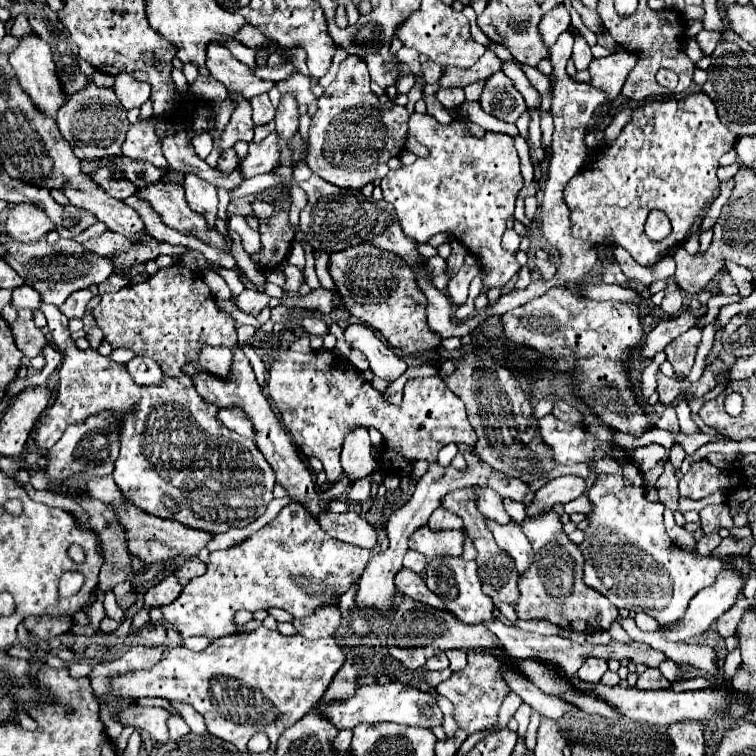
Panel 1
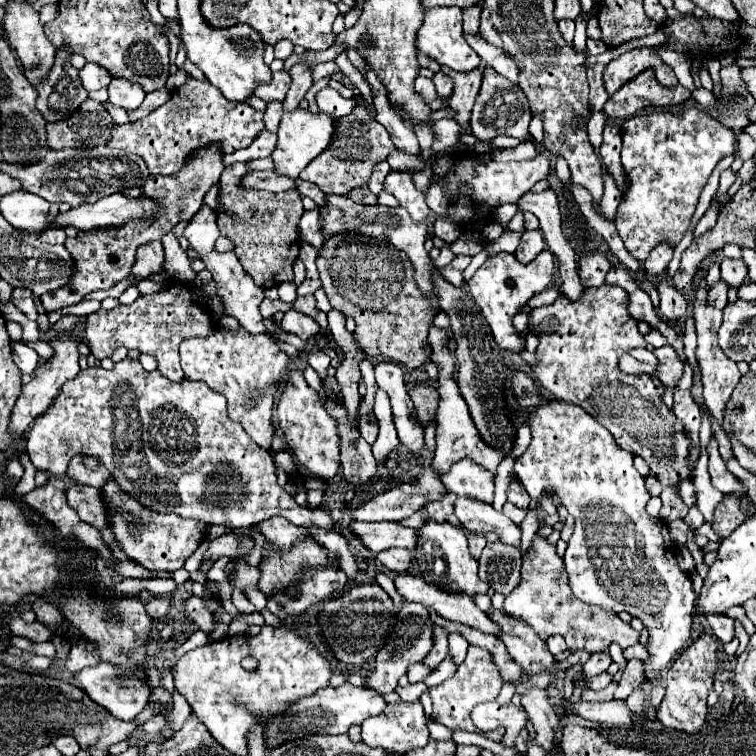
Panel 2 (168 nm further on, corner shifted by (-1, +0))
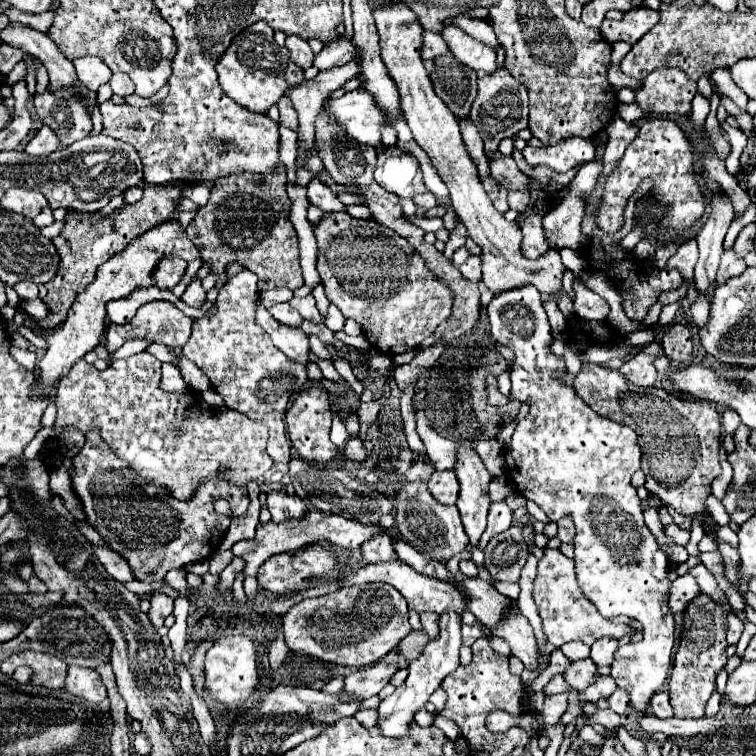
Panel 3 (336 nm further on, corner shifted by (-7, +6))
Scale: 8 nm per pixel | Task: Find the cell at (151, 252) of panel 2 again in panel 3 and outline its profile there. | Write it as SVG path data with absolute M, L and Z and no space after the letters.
M165 255L163 259L157 261L151 277L159 289L171 289L181 281L185 267L187 267L187 261L183 261L181 257Z

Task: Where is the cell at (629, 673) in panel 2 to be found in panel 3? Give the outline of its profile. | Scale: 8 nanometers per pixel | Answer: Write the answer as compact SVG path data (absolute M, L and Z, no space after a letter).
M617 689L617 691L609 697L609 707L611 707L613 711L617 711L619 715L627 713L627 711L629 711L629 695L627 695L627 691L625 691L625 689Z

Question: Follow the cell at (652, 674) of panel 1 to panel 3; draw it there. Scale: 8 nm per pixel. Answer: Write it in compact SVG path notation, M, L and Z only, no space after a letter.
M659 691L653 695L651 703L649 703L653 715L657 715L659 719L667 719L667 717L673 717L673 709L669 705L669 695L665 691Z

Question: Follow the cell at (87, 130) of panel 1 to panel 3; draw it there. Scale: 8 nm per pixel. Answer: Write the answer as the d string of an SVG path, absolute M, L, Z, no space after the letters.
M45 125L35 133L35 137L25 147L25 151L29 155L47 155L55 149L59 149L59 137L55 135L53 129L49 129Z

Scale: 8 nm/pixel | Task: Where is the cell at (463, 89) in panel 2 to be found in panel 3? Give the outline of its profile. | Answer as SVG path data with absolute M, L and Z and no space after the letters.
M461 117L459 125L461 125L461 135L463 135L463 141L465 141L465 147L467 147L471 159L475 161L475 167L479 171L479 179L481 179L483 187L489 191L497 183L493 181L493 177L489 173L489 163L487 163L485 153L483 153L483 139L481 139L479 131L475 129L475 125L469 121L469 117Z

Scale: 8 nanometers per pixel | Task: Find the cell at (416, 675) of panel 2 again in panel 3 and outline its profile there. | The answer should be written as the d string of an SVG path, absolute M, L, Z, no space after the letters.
M443 613L439 637L435 641L429 641L423 653L415 661L411 661L409 677L405 679L405 683L397 687L393 695L389 695L379 703L377 727L381 729L381 735L401 739L411 731L411 725L415 723L415 713L427 705L429 695L441 685L441 681L459 667L459 647L461 647L461 619L455 617L455 613Z

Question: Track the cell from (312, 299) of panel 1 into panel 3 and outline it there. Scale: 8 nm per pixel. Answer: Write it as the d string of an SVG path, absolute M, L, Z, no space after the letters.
M311 293L307 297L293 297L289 303L301 313L303 319L309 319L313 323L321 323L323 321L323 317L321 317L321 313L319 313L319 309L315 305L315 297Z

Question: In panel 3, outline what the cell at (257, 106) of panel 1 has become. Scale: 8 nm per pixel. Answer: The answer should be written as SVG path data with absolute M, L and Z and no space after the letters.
M281 97L277 105L279 105L279 111L281 111L279 125L285 125L285 127L289 127L289 129L295 131L297 129L297 117L295 117L295 109L293 109L291 101L287 97Z

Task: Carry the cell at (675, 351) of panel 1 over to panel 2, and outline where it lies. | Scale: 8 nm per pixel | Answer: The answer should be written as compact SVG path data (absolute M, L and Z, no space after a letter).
M665 345L661 349L655 349L653 355L657 357L657 371L655 371L655 379L659 379L663 385L671 385L675 387L679 377L681 377L681 371L683 371L683 363L681 359L677 357L675 349Z

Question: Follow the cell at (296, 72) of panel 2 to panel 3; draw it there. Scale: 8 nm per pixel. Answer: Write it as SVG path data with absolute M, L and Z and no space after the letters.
M347 39L333 41L331 45L325 45L319 55L315 55L313 65L319 71L327 71L327 69L339 67L339 65L345 65L347 61L351 61L351 53L353 51L355 49L351 49L351 41L347 41Z

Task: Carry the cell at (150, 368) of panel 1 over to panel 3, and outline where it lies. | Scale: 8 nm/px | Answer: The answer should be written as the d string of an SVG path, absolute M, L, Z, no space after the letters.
M163 363L163 389L167 391L187 391L189 385L183 381L181 371L173 363Z

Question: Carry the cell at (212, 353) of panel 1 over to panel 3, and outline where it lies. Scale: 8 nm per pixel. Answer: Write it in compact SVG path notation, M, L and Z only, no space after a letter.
M251 271L239 273L227 281L217 297L217 315L195 321L191 337L183 347L183 355L209 377L213 391L223 397L227 407L269 429L267 453L275 463L287 463L291 459L291 447L283 419L291 395L305 387L307 371L301 363L279 351L271 343L271 337L255 323L253 301L257 295L257 277Z

